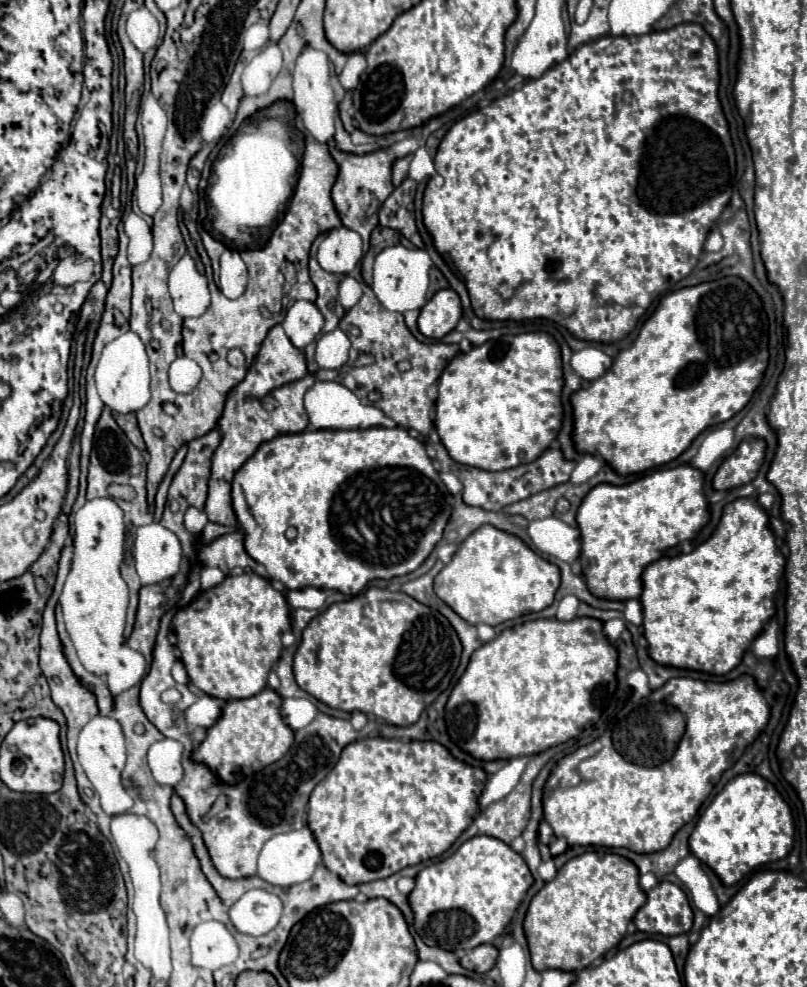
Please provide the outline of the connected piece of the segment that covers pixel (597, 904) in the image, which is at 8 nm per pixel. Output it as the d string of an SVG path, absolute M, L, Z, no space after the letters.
M583 853L567 861L557 877L533 899L525 917L531 963L535 969L581 971L623 939L629 921L647 901L639 887L639 869L615 853Z

